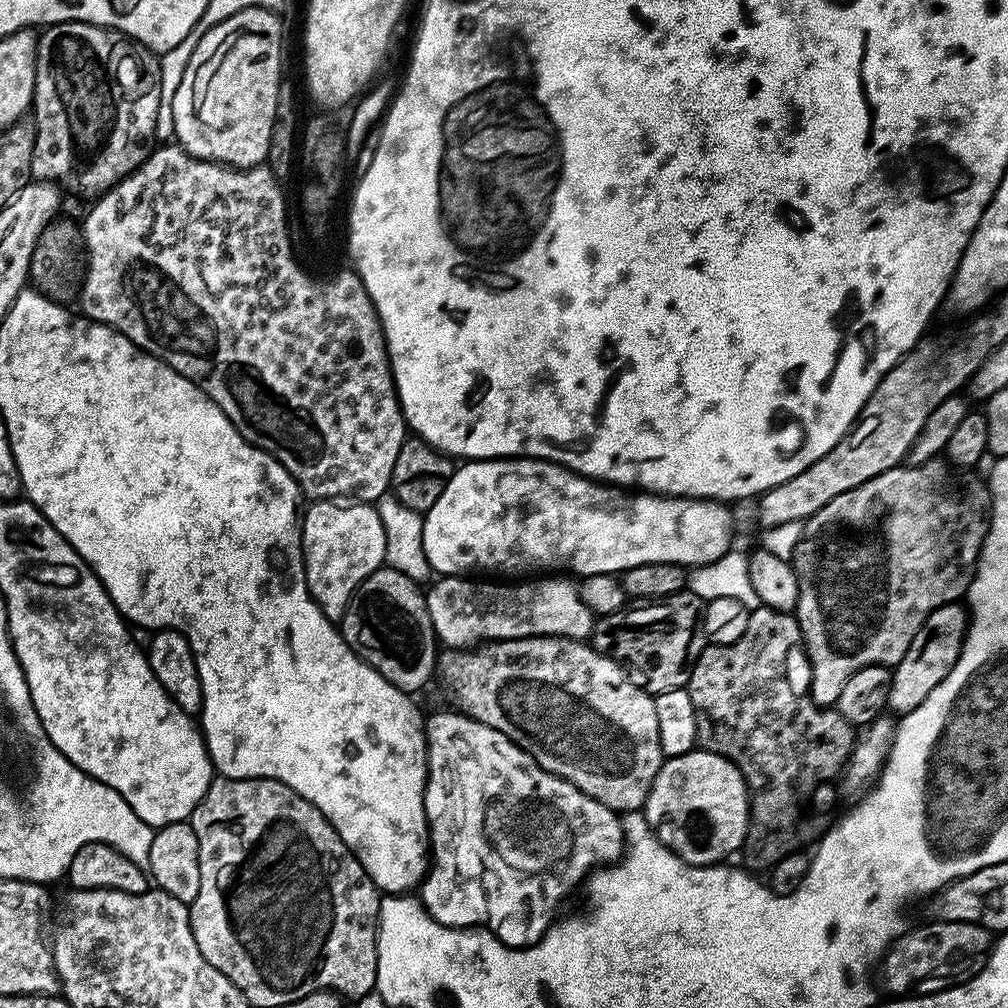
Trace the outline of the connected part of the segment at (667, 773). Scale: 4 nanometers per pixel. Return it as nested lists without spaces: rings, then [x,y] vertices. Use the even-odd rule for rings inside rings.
[[[693,750],[665,759],[642,811],[656,837],[674,854],[691,864],[719,864],[727,861],[731,852],[739,853],[743,849],[748,833],[748,787],[729,760],[713,752]]]

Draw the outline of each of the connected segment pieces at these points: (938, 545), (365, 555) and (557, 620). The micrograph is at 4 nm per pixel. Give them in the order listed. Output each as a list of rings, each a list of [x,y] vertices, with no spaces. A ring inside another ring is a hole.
[[[937,458],[930,462],[901,466],[886,470],[886,474],[878,474],[878,478],[870,478],[870,482],[862,482],[854,490],[846,490],[846,494],[838,494],[834,502],[826,502],[822,510],[818,510],[803,525],[804,533],[796,544],[796,553],[790,556],[790,563],[796,569],[800,579],[800,597],[796,603],[795,617],[800,621],[800,632],[804,636],[804,646],[808,661],[812,663],[812,691],[814,703],[821,706],[835,705],[838,694],[842,694],[842,686],[858,670],[866,666],[882,664],[894,666],[902,662],[906,650],[910,650],[910,642],[914,642],[914,634],[938,610],[938,606],[957,603],[967,593],[972,577],[976,575],[976,564],[980,560],[980,551],[988,533],[988,522],[992,511],[992,494],[983,479],[976,477],[972,470],[961,470],[953,466],[947,459]]]
[[[331,499],[317,500],[309,505],[302,516],[304,573],[308,593],[328,620],[339,622],[344,619],[346,606],[352,601],[358,585],[385,563],[386,532],[378,508],[371,503]]]
[[[563,575],[532,578],[529,584],[479,584],[464,579],[468,578],[444,576],[426,592],[432,628],[445,649],[472,650],[485,642],[525,640],[528,636],[565,636],[581,642],[591,637],[594,614],[582,602],[579,587],[563,580],[568,579]]]

